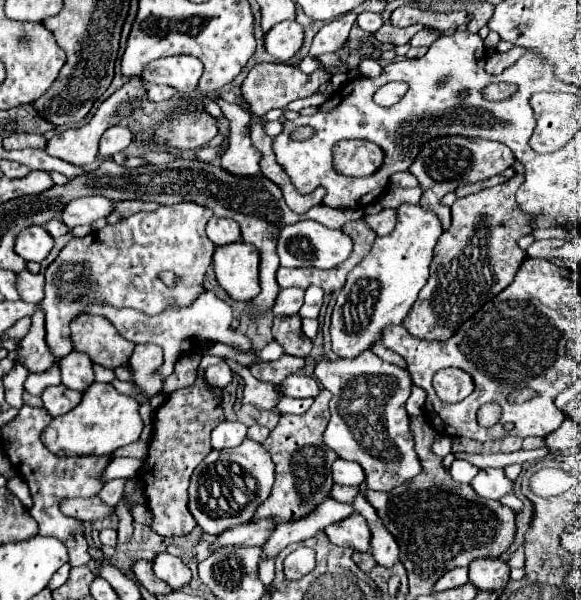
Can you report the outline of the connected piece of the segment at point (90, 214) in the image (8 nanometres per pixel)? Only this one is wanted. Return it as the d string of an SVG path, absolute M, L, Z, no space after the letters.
M86 196L86 198L74 198L66 204L60 218L68 228L74 228L78 224L92 224L94 220L108 216L114 210L114 202L104 196Z

